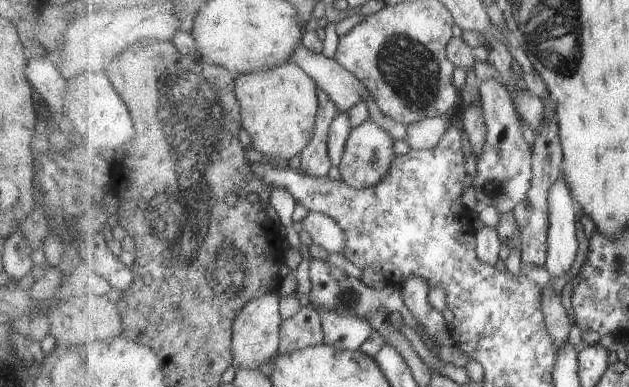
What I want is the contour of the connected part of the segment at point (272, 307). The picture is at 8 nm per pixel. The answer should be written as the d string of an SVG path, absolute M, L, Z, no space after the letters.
M273 292L244 304L236 318L234 328L233 365L258 369L278 352L283 322L282 314L280 314L280 299L279 295Z

